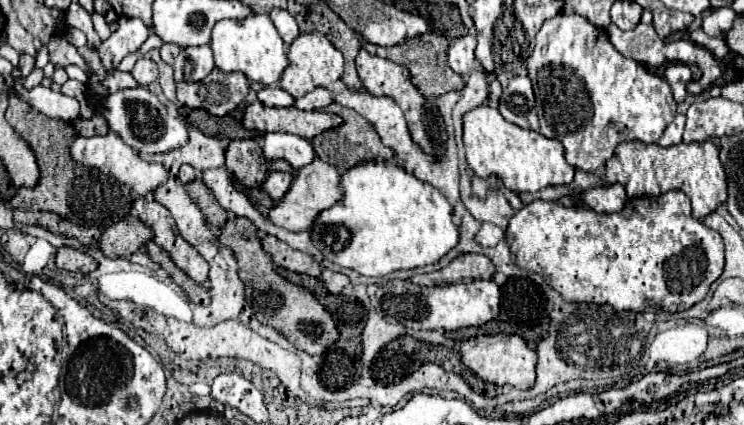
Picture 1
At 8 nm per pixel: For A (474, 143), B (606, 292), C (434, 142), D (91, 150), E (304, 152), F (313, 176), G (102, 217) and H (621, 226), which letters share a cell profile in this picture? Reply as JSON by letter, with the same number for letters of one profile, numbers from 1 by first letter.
{"A":1,"B":2,"C":3,"D":4,"E":5,"F":6,"G":7,"H":2}

